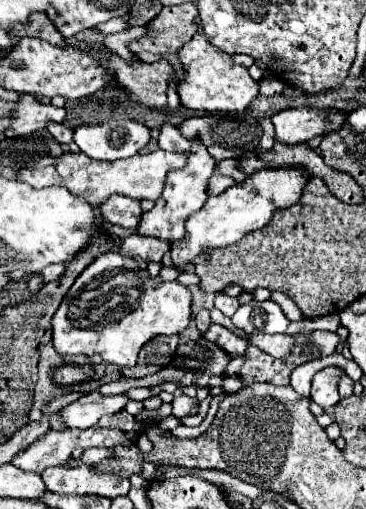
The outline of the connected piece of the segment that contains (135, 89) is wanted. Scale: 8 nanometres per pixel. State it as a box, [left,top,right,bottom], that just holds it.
[109,55,173,107]

